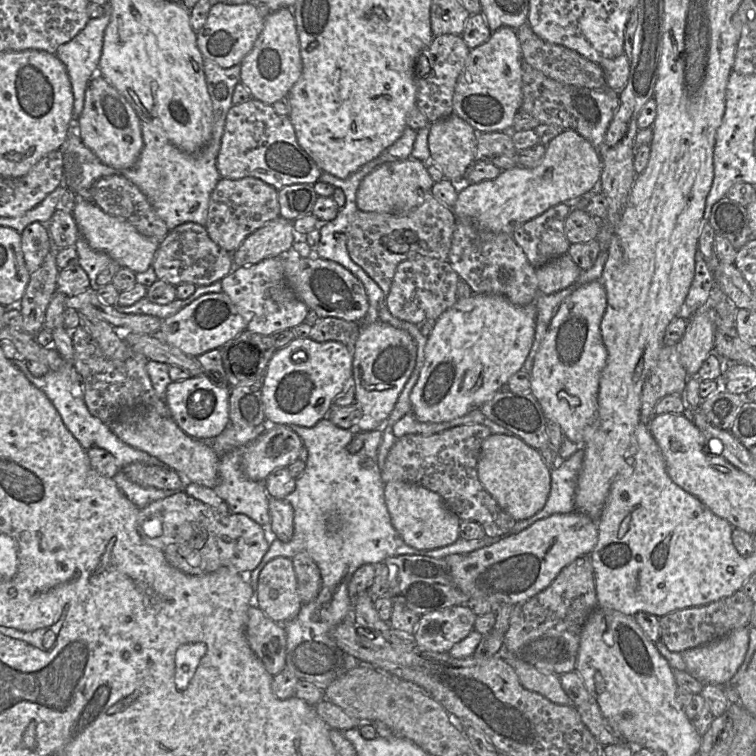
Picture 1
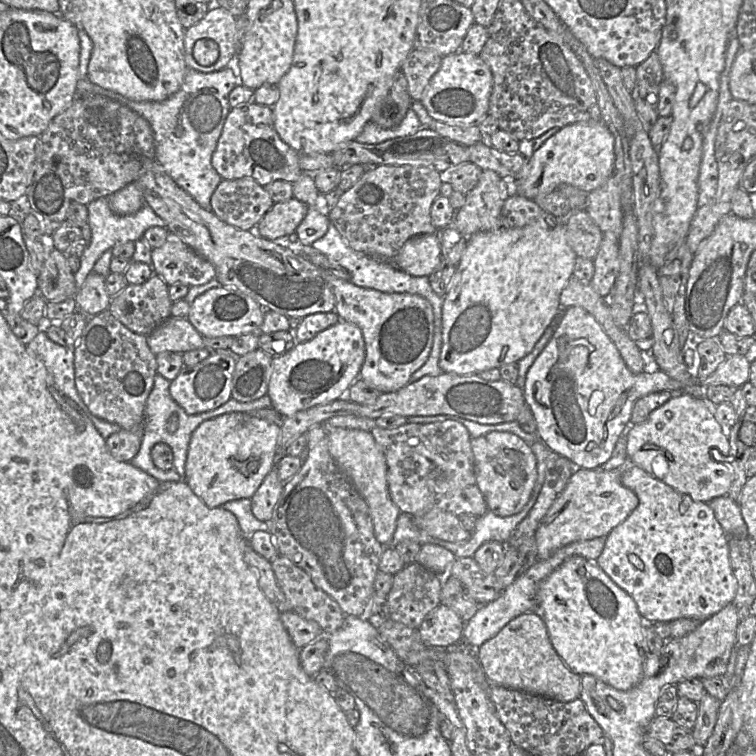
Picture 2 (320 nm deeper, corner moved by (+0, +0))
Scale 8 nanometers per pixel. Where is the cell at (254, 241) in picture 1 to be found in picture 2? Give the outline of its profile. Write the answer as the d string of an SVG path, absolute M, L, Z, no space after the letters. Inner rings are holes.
M295 198L274 203L255 227L255 232L268 240L291 234L307 213L307 205Z

